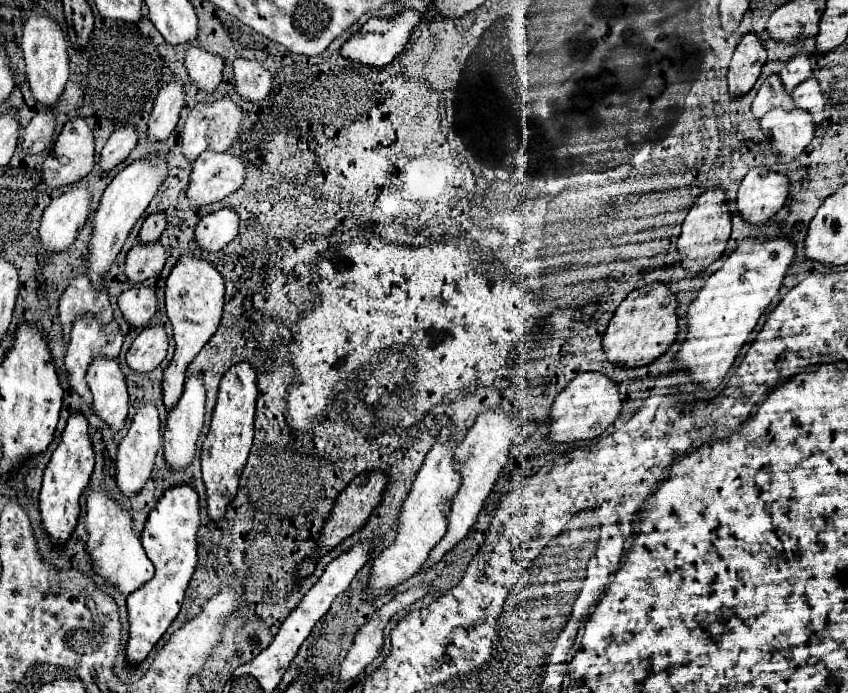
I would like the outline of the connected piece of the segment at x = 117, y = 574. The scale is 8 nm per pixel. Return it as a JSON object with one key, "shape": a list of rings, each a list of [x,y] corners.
{"shape":[[[88,486],[86,492],[88,492],[86,532],[92,564],[96,572],[102,574],[110,584],[120,588],[124,594],[132,594],[154,576],[154,566],[142,548],[140,536],[134,530],[132,516],[104,488]]]}

